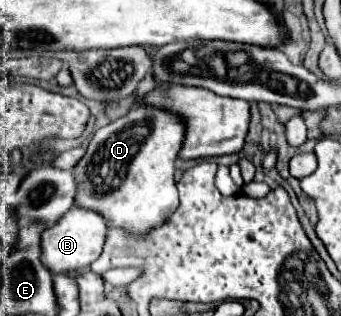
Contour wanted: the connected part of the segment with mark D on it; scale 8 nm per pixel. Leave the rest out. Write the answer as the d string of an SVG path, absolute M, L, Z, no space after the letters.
M156 105L132 107L128 115L98 129L88 145L86 155L74 167L76 181L78 181L76 205L86 209L96 209L98 213L104 213L104 217L108 219L108 227L122 227L140 237L148 233L148 229L162 225L172 215L172 211L176 211L178 205L174 163L178 159L178 151L182 149L184 135L186 135L184 119L178 113L166 111Z

